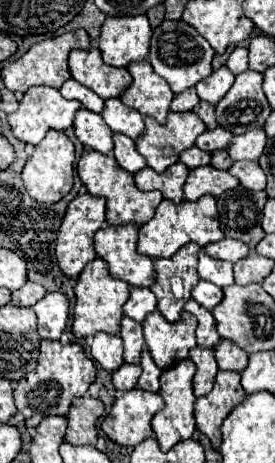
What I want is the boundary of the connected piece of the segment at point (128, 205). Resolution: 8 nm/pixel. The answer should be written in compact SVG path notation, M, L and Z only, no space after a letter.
M85 150L79 164L77 164L77 174L81 178L81 182L85 184L87 192L91 196L99 196L107 200L107 222L111 226L123 226L123 224L137 224L143 226L153 214L155 208L159 206L159 202L163 200L161 192L153 190L153 192L141 192L135 182L133 176L129 172L125 172L115 158L101 154L101 152L93 152L93 150Z

